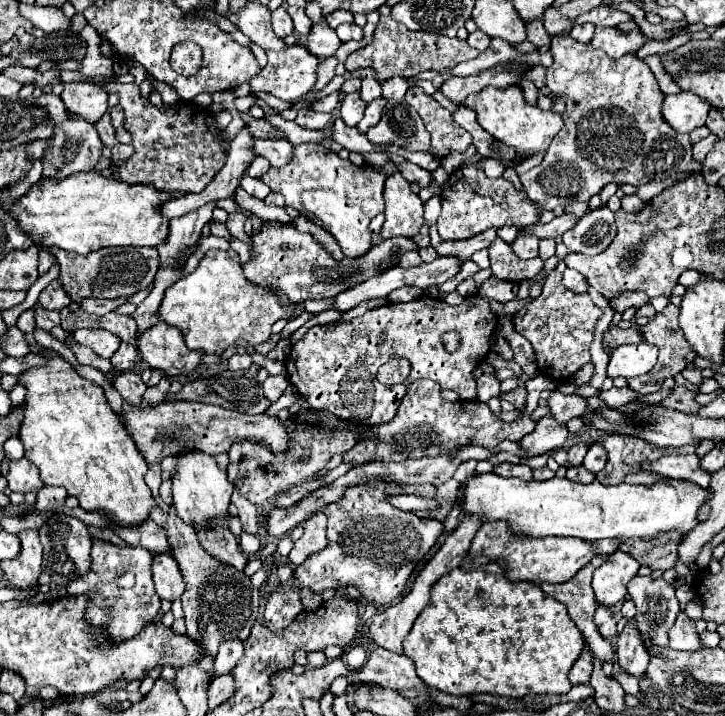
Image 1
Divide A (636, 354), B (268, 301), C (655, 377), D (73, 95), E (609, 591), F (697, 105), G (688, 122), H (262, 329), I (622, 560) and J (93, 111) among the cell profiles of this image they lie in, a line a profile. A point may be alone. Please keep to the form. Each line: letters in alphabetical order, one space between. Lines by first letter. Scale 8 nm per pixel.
A
B H
C
D J
E I
F G

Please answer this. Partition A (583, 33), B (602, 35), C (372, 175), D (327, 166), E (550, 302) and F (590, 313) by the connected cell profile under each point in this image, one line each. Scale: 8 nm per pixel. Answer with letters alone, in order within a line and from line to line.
A
B
C D
E F

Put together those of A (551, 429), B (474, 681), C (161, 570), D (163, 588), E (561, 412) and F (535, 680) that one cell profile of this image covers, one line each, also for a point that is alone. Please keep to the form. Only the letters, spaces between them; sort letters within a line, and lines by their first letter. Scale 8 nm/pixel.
A
B F
C D
E

